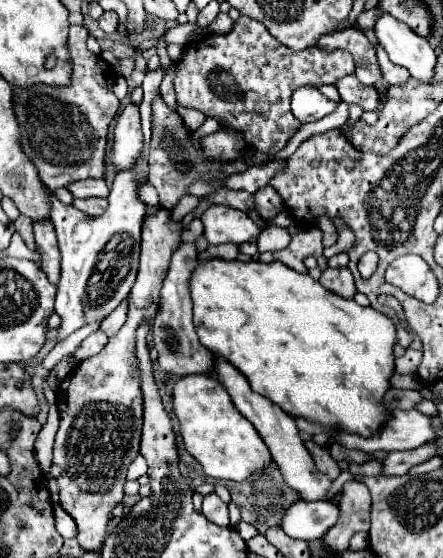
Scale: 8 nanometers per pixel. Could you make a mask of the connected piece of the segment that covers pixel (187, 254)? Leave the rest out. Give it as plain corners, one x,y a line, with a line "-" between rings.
193,218
183,234
181,234
181,244
179,248
173,252
171,258
171,268
167,272
167,278
163,282
161,288
161,308
159,314
153,320
153,346
159,354
159,366
163,368
163,372
171,374
171,376
187,376
187,374
195,374
195,372
211,372
213,370
213,352
205,350
199,344
197,332
193,328
191,322
191,296
189,296
189,282
191,282
191,274
195,268
195,258
197,258
197,248
195,242
197,238
203,234
203,224
199,218

